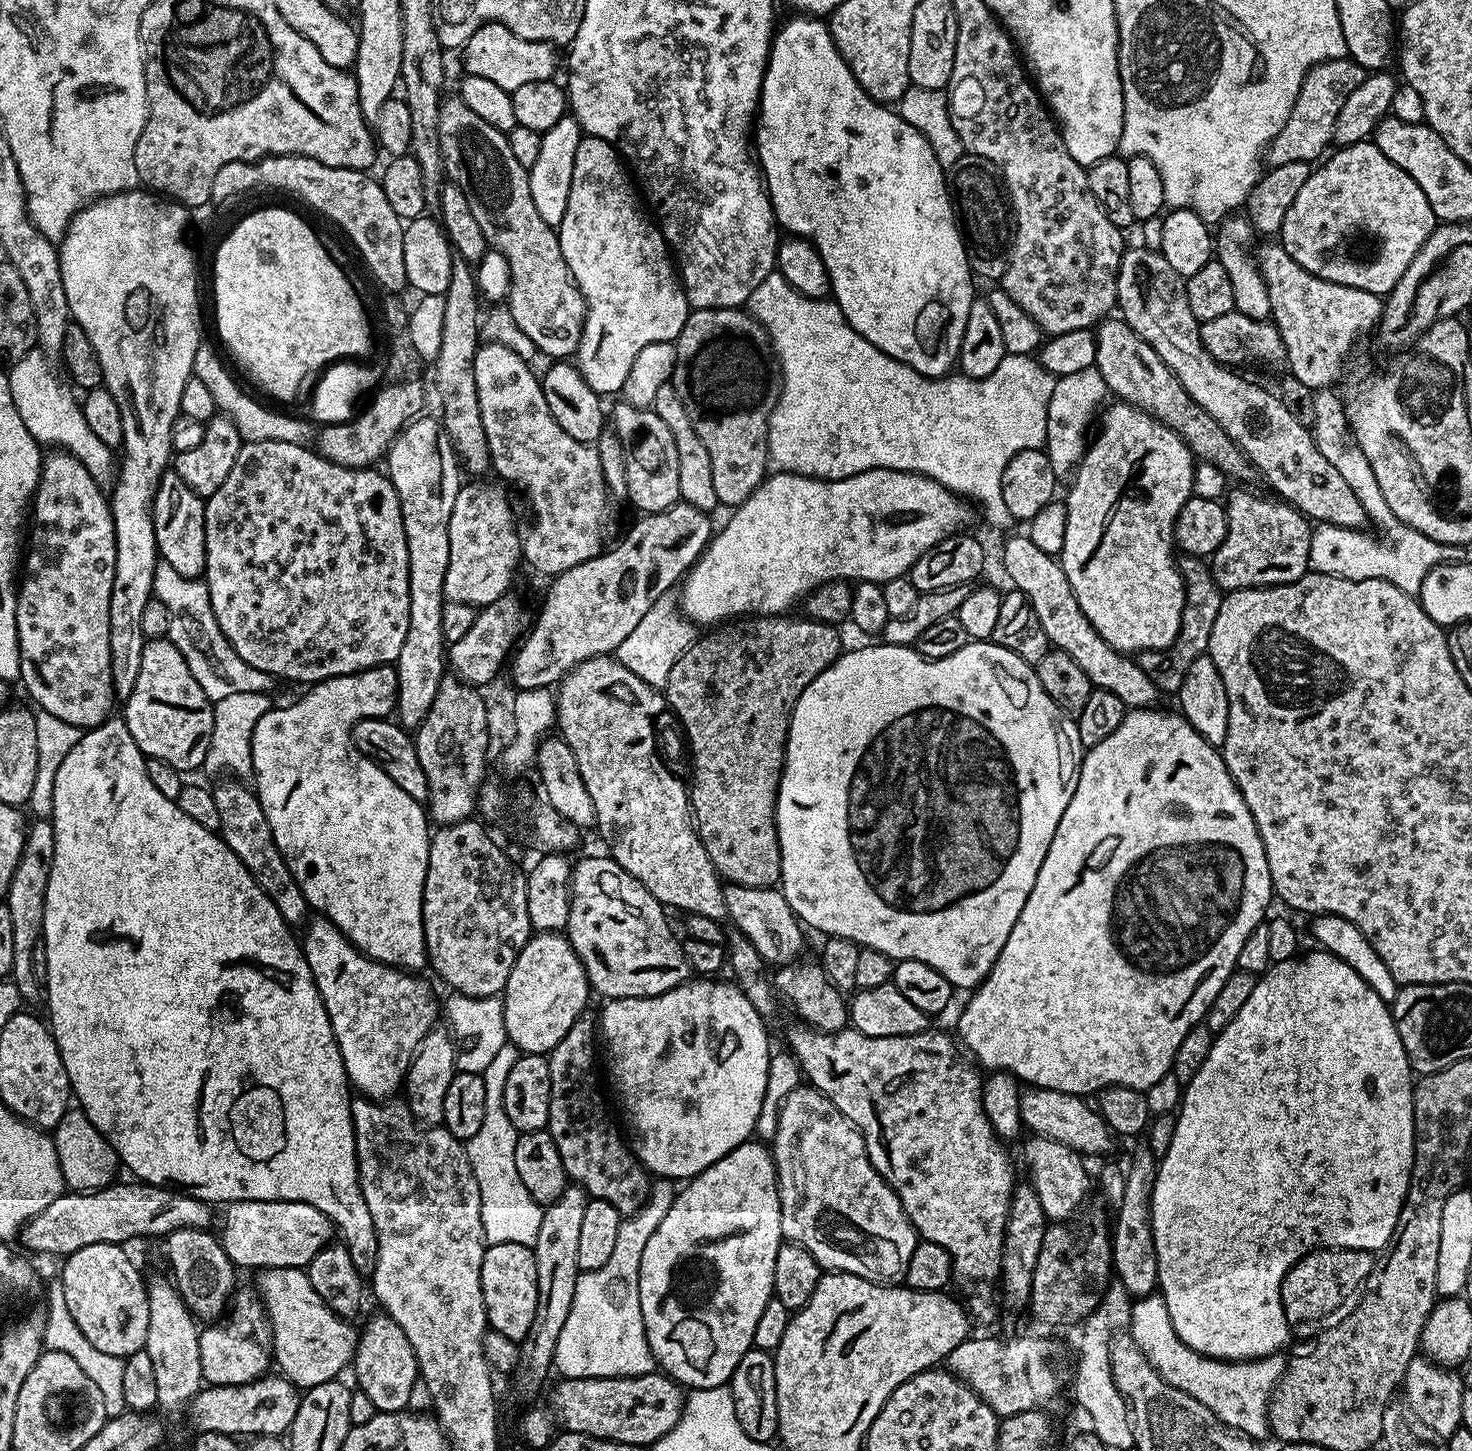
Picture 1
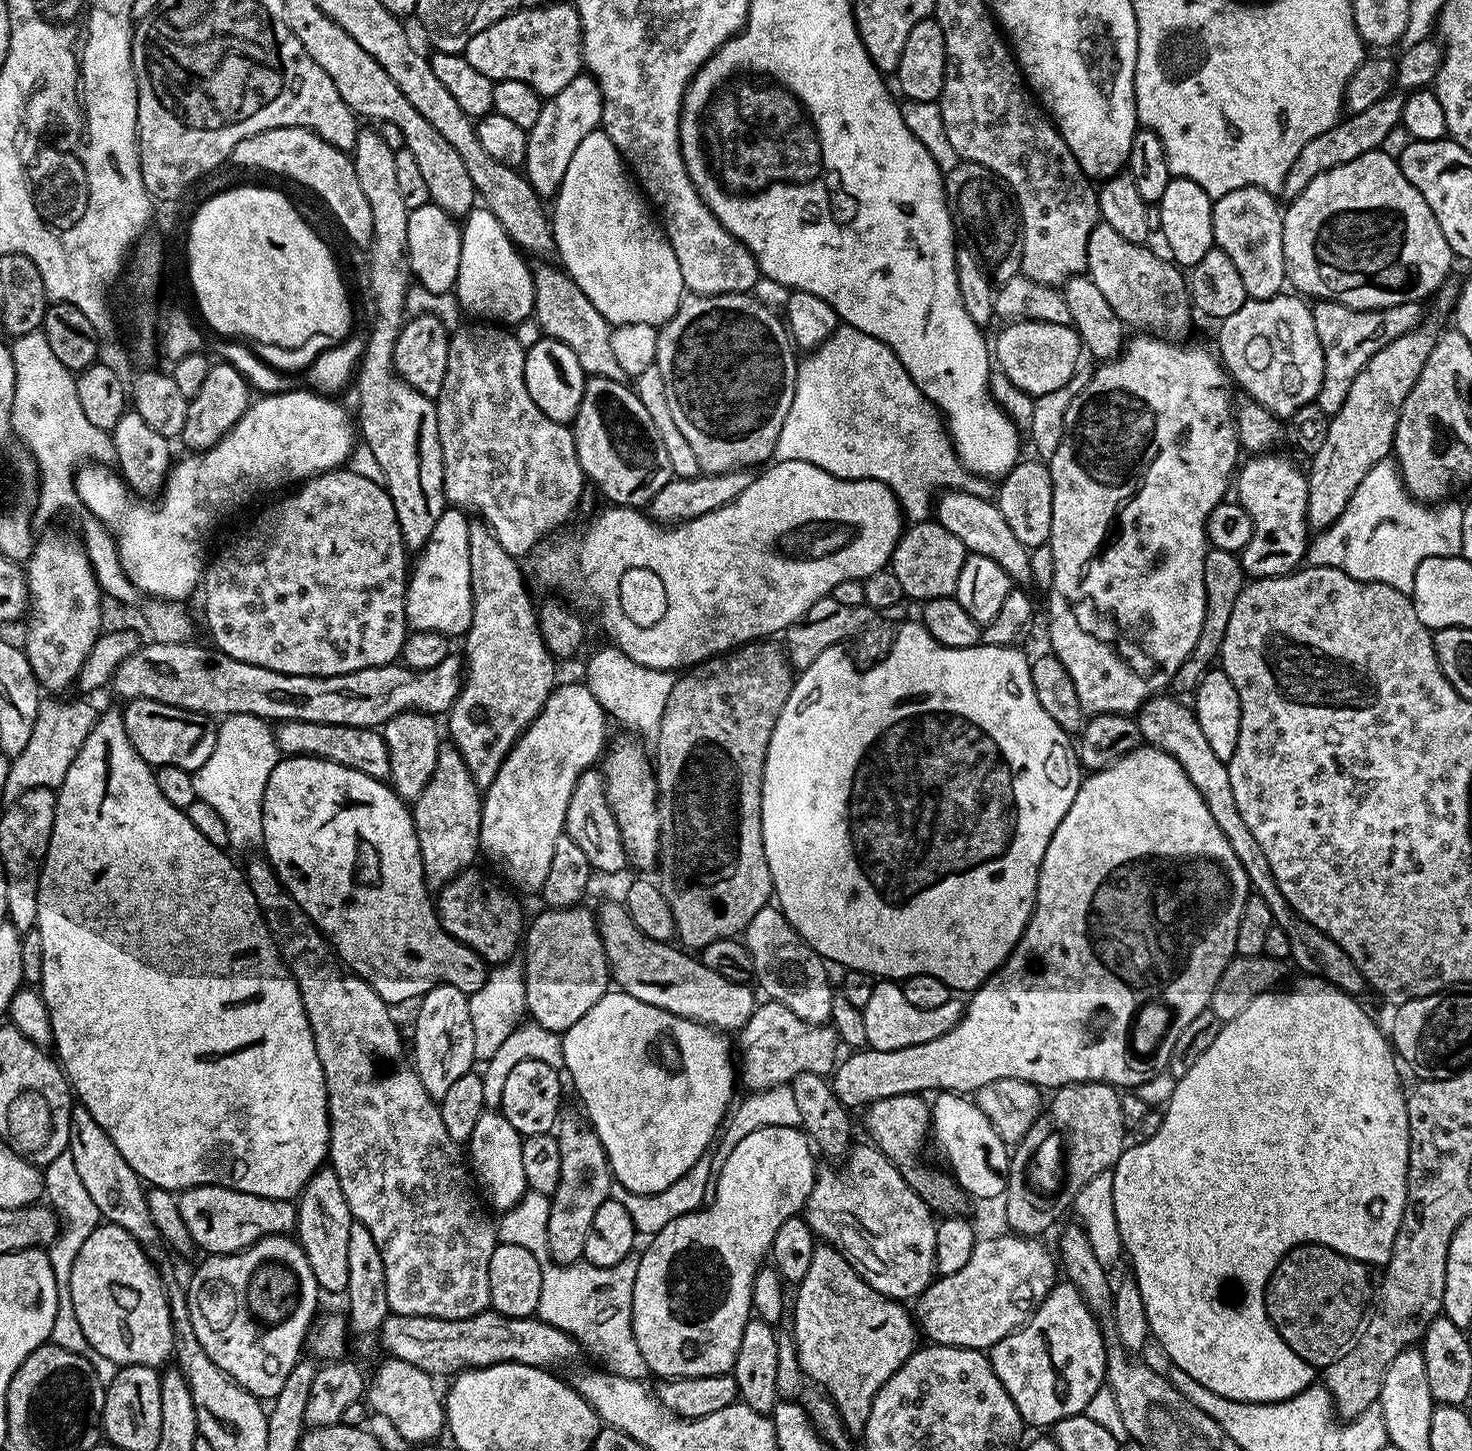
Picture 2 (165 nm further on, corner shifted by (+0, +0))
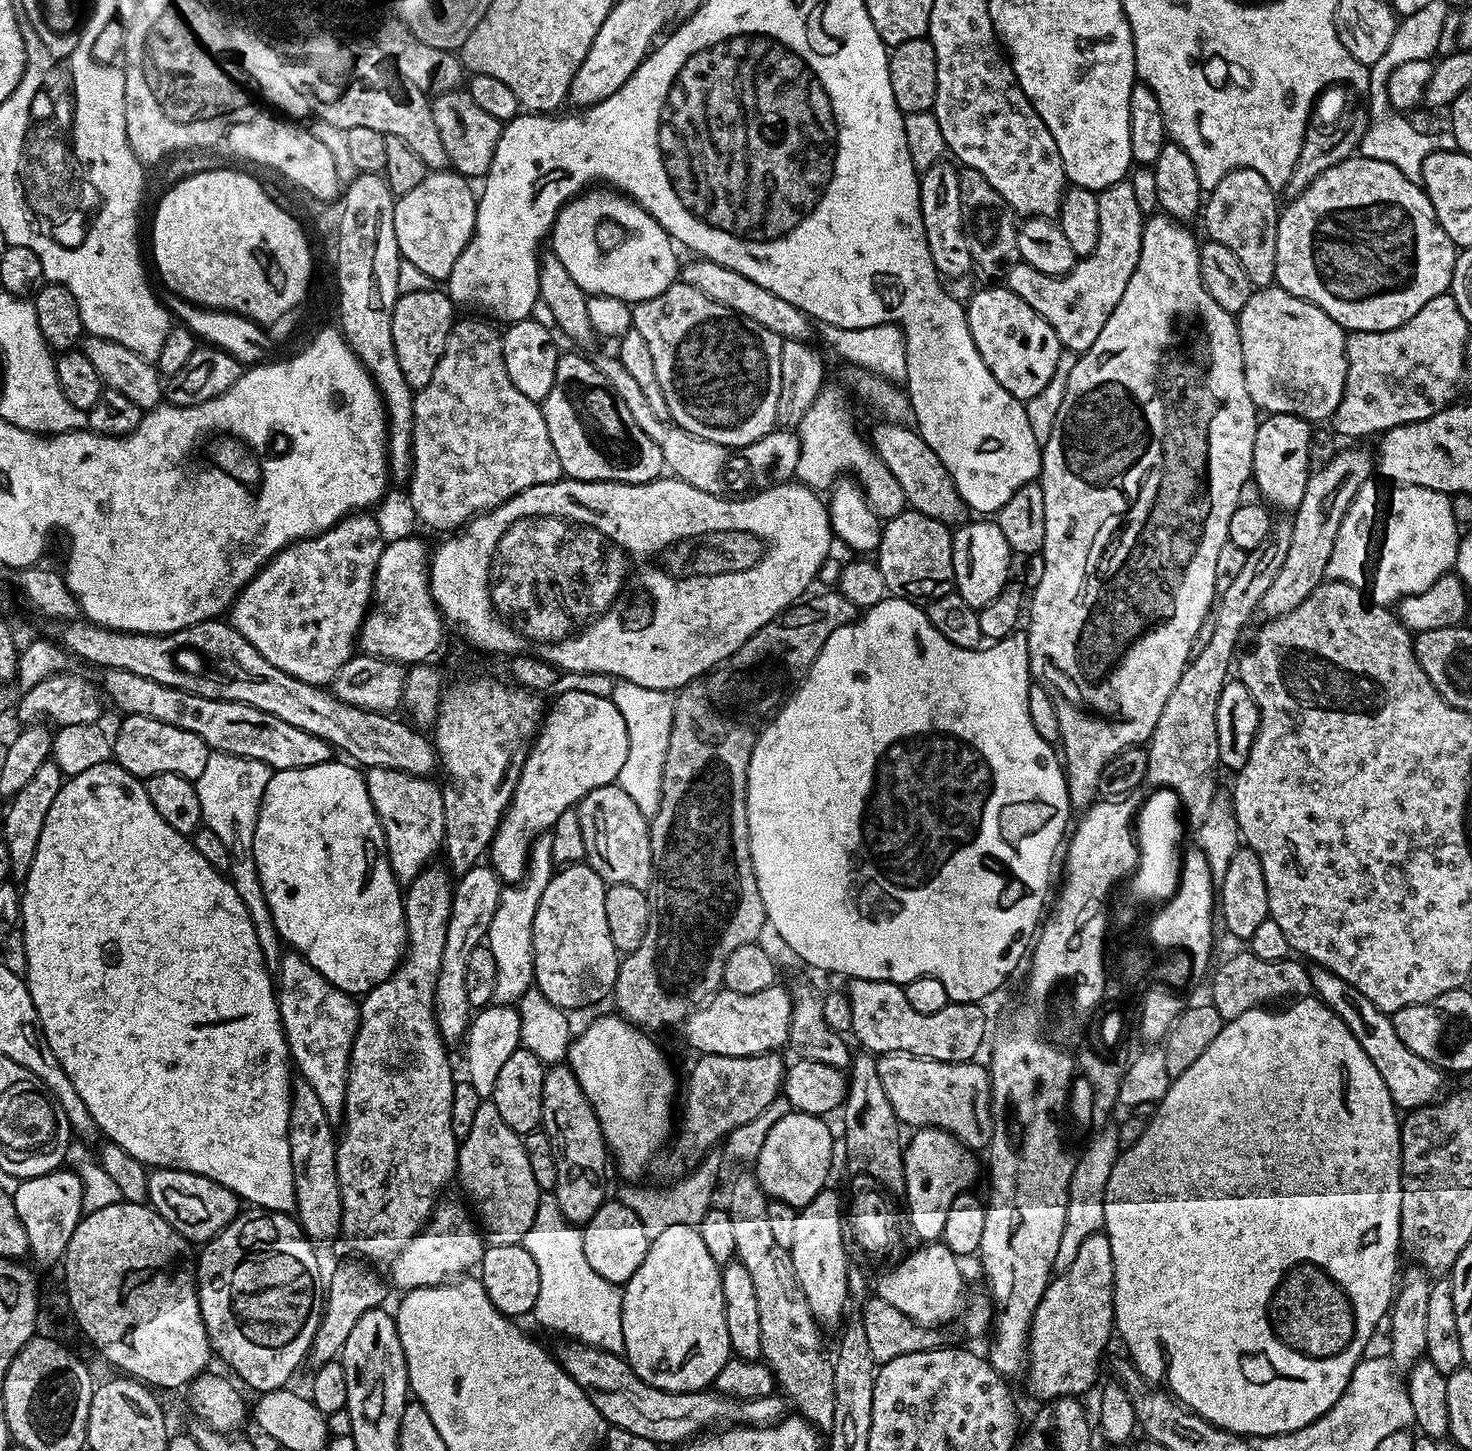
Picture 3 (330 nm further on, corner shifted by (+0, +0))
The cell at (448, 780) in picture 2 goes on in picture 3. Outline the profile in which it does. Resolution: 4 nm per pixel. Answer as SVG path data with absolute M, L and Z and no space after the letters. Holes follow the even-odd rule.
M436 867L423 868L418 874L418 878L414 878L406 886L403 897L408 943L404 955L399 966L390 974L390 978L386 978L378 986L374 986L370 991L363 993L362 999L359 1001L360 1025L356 1031L356 1037L352 1043L352 1053L348 1059L348 1085L344 1095L344 1114L342 1117L344 1133L342 1131L339 1133L336 1146L336 1173L340 1187L340 1230L343 1239L348 1239L349 1246L357 1252L355 1255L368 1262L375 1262L374 1260L391 1262L432 1219L432 1211L442 1196L440 1191L447 1186L448 1179L451 1178L452 1180L457 1175L457 1161L454 1159L454 1153L457 1151L458 1141L450 1126L450 1102L454 1098L454 1086L457 1081L452 1077L452 1064L448 1061L449 1049L440 1036L434 1014L434 990L438 986L438 974L442 970L442 950L446 947L446 922L450 922L454 880L447 867Z

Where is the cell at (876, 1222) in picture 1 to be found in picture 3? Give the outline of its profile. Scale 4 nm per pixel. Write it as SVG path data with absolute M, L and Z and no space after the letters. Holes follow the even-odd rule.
M928 1242L916 1247L920 1248L914 1249L901 1264L896 1264L889 1272L881 1274L880 1281L877 1284L875 1281L874 1292L890 1302L894 1310L906 1314L906 1318L910 1318L915 1324L939 1329L940 1324L947 1320L955 1321L962 1308L965 1292L964 1276L960 1273L961 1261L942 1242Z

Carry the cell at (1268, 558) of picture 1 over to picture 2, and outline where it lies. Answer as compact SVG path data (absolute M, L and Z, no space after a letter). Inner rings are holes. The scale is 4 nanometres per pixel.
M1252 454L1248 461L1239 465L1234 476L1235 499L1250 514L1252 519L1252 537L1250 542L1239 553L1240 565L1244 568L1245 577L1252 580L1265 580L1271 576L1287 576L1305 563L1310 543L1308 527L1308 477L1299 472L1284 456L1273 454Z

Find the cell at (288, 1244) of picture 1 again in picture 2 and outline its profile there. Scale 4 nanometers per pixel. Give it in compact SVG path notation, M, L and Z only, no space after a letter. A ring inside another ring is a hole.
M213 1184L184 1189L178 1196L178 1210L182 1210L182 1222L186 1222L186 1230L190 1230L193 1245L197 1249L201 1248L204 1254L218 1256L229 1256L232 1252L240 1252L267 1236L291 1233L296 1226L296 1204L293 1201L262 1198L258 1194L246 1194L242 1190Z

